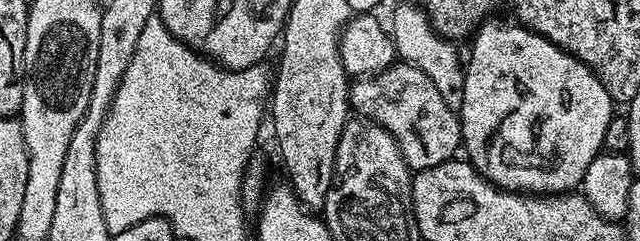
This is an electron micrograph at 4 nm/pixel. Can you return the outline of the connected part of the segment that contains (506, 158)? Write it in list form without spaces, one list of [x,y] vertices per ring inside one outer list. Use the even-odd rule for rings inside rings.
[[[486,19],[479,24],[478,28],[474,30],[472,34],[472,40],[469,42],[470,45],[470,61],[465,62],[464,68],[466,70],[466,78],[464,79],[464,103],[460,110],[460,120],[462,122],[462,145],[464,146],[465,156],[468,158],[471,165],[474,166],[474,170],[480,174],[481,177],[485,177],[490,184],[495,185],[498,189],[508,189],[511,191],[521,191],[526,195],[557,195],[565,193],[567,191],[574,191],[581,186],[582,180],[584,179],[584,171],[588,171],[588,163],[592,163],[592,159],[596,159],[598,154],[603,152],[602,144],[604,143],[604,131],[608,131],[608,123],[616,115],[616,102],[610,92],[606,90],[604,85],[600,83],[596,74],[594,74],[590,68],[584,63],[580,63],[580,59],[576,59],[572,54],[565,53],[560,47],[556,47],[548,39],[544,39],[538,33],[533,33],[531,29],[527,29],[524,25],[519,25],[513,20],[510,21],[490,21],[494,19]]]

